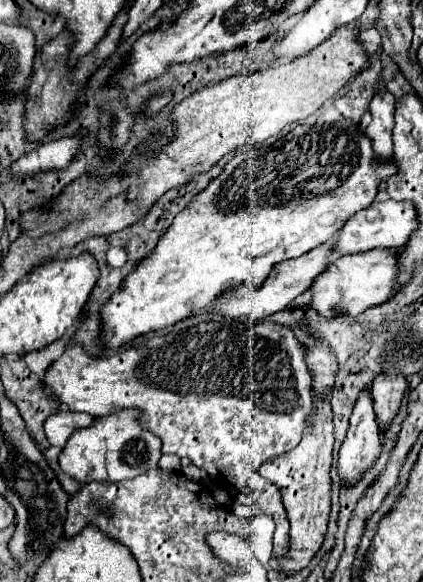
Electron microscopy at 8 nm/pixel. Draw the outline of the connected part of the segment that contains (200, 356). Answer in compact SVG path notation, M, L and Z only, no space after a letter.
M221 320L221 322L199 322L195 326L189 326L189 328L171 328L167 330L165 334L161 336L155 336L155 338L149 338L147 342L143 342L141 346L137 348L127 348L127 350L121 350L121 352L115 352L111 356L89 356L85 352L83 346L71 346L65 350L65 354L61 358L57 358L49 370L45 372L43 376L43 388L55 396L55 400L59 404L65 404L71 412L85 412L93 418L99 418L99 416L105 416L105 414L113 414L113 412L119 412L123 408L129 408L129 406L137 406L143 416L141 416L141 424L145 428L149 428L153 434L157 434L161 440L163 440L163 454L177 454L177 456L187 456L197 468L203 468L215 482L219 482L223 488L229 490L229 494L241 502L241 504L247 504L251 510L253 510L253 516L257 516L257 512L265 512L269 514L273 520L275 520L275 536L273 536L273 554L281 554L281 548L287 546L289 542L289 520L285 518L285 508L281 504L281 494L277 490L277 486L269 484L267 479L263 478L259 474L259 468L263 462L267 462L271 456L281 456L286 452L293 449L293 446L299 444L301 440L301 434L305 430L305 426L309 424L309 414L313 414L313 388L311 388L311 372L307 370L307 364L305 364L305 348L303 344L295 338L293 330L291 328L285 328L281 324L273 324L273 322L267 322L267 320L259 320L259 322L243 322L243 320Z

